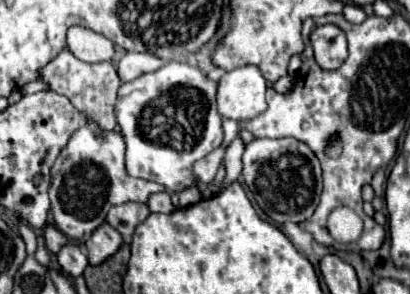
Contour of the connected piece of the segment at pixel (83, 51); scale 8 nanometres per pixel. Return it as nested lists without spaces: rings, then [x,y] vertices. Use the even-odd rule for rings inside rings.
[[[73,26],[67,32],[67,44],[73,56],[83,62],[109,62],[115,54],[115,44],[109,38],[83,26]]]

